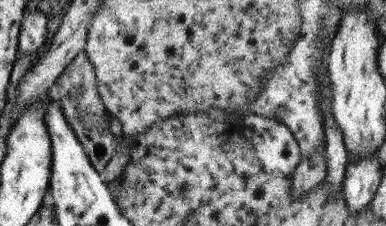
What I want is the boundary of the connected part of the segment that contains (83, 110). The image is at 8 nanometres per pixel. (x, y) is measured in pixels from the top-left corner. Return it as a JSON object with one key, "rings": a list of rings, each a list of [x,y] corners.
{"rings":[[[84,51],[78,52],[64,72],[56,77],[48,95],[60,104],[64,120],[82,146],[90,165],[102,175],[106,163],[116,151],[116,139],[105,126],[104,114],[107,114],[107,110],[98,96],[92,64],[88,62]]]}

